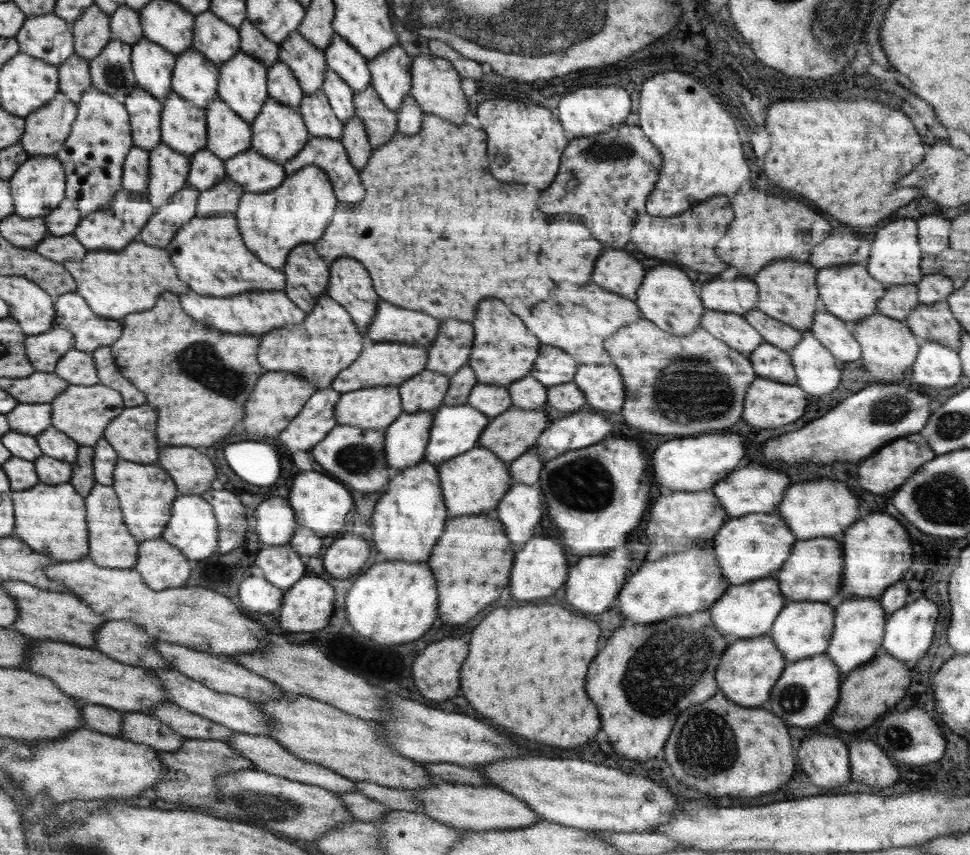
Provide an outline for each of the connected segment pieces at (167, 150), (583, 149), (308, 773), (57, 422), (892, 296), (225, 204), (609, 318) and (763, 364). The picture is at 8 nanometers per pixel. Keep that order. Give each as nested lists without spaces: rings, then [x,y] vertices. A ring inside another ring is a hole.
[[[166,143],[149,150],[149,188],[147,199],[155,207],[164,207],[173,195],[188,184],[192,171],[190,156]]]
[[[624,124],[610,132],[602,132],[598,136],[580,136],[572,140],[566,150],[562,152],[562,162],[558,176],[550,184],[550,188],[542,190],[538,206],[544,214],[578,214],[582,216],[584,224],[592,230],[592,236],[606,246],[622,248],[624,244],[631,243],[632,224],[636,218],[640,218],[644,212],[644,202],[648,194],[654,190],[654,184],[658,180],[658,172],[662,168],[662,156],[654,144],[638,126]]]
[[[234,731],[234,734],[226,740],[234,750],[241,752],[253,764],[254,769],[274,773],[276,776],[289,777],[290,780],[302,781],[306,784],[318,785],[319,787],[329,789],[332,792],[352,792],[357,790],[355,781],[349,777],[342,776],[341,773],[334,772],[333,769],[323,767],[321,764],[310,762],[291,753],[285,745],[271,739],[269,736],[258,736],[250,733]]]
[[[96,384],[96,386],[70,386],[70,392],[62,392],[54,404],[54,428],[68,432],[66,436],[78,440],[80,446],[96,446],[96,442],[104,436],[106,426],[124,410],[120,392]]]
[[[903,284],[887,287],[884,296],[878,299],[877,312],[891,319],[906,322],[905,318],[919,304],[918,287],[915,284]]]
[[[224,178],[212,188],[199,193],[196,217],[234,212],[245,190],[230,178]]]
[[[590,282],[582,288],[558,288],[550,292],[550,298],[530,308],[530,314],[522,316],[522,320],[542,344],[561,348],[564,352],[572,354],[579,364],[608,364],[611,356],[602,346],[604,338],[613,335],[627,324],[636,322],[640,317],[642,313],[635,301],[613,292],[606,292],[605,288],[598,288]]]
[[[762,343],[748,354],[758,377],[796,385],[795,368],[789,354],[770,343]]]

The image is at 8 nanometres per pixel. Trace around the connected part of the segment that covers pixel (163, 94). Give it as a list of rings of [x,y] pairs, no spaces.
[[[145,37],[133,48],[133,75],[138,88],[152,93],[162,104],[173,94],[173,68],[177,56]]]

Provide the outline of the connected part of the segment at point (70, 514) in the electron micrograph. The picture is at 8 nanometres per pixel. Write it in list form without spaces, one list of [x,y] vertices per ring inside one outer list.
[[[68,482],[57,485],[36,483],[26,490],[13,492],[14,531],[13,536],[26,540],[30,549],[51,556],[57,561],[82,560],[89,556],[89,528],[86,528],[88,510],[84,508],[84,498]]]

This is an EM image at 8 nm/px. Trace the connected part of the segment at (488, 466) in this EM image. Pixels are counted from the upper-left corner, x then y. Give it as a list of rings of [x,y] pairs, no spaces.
[[[480,446],[438,465],[438,473],[442,474],[441,491],[444,493],[446,509],[450,514],[448,518],[480,513],[492,514],[502,497],[512,487],[508,463],[500,460],[490,449]]]

